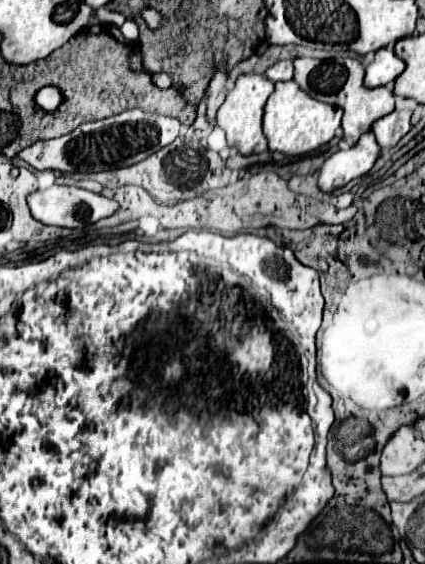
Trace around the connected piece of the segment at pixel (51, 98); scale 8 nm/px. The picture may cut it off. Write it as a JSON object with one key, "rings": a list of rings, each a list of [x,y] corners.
{"rings":[[[47,86],[47,88],[43,88],[41,92],[37,92],[37,96],[35,96],[35,102],[43,108],[43,110],[55,110],[59,104],[61,104],[61,92],[57,90],[57,88],[53,88],[53,86]]]}

